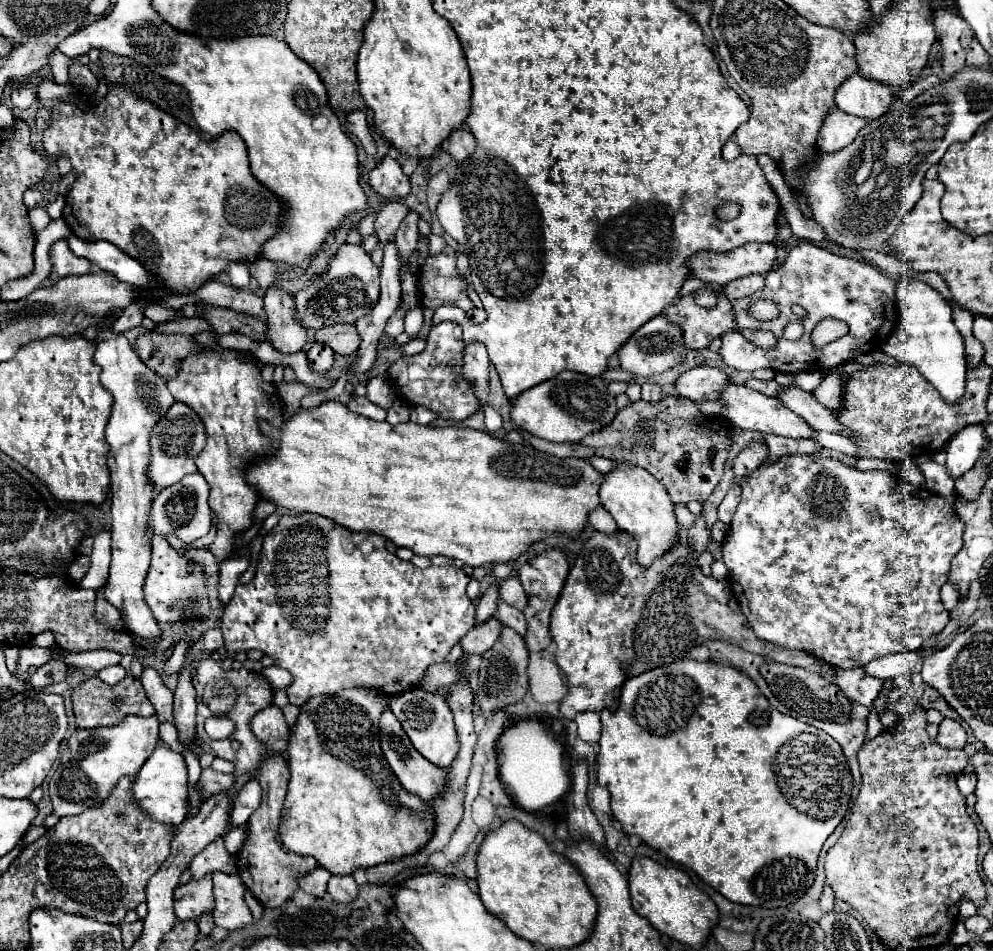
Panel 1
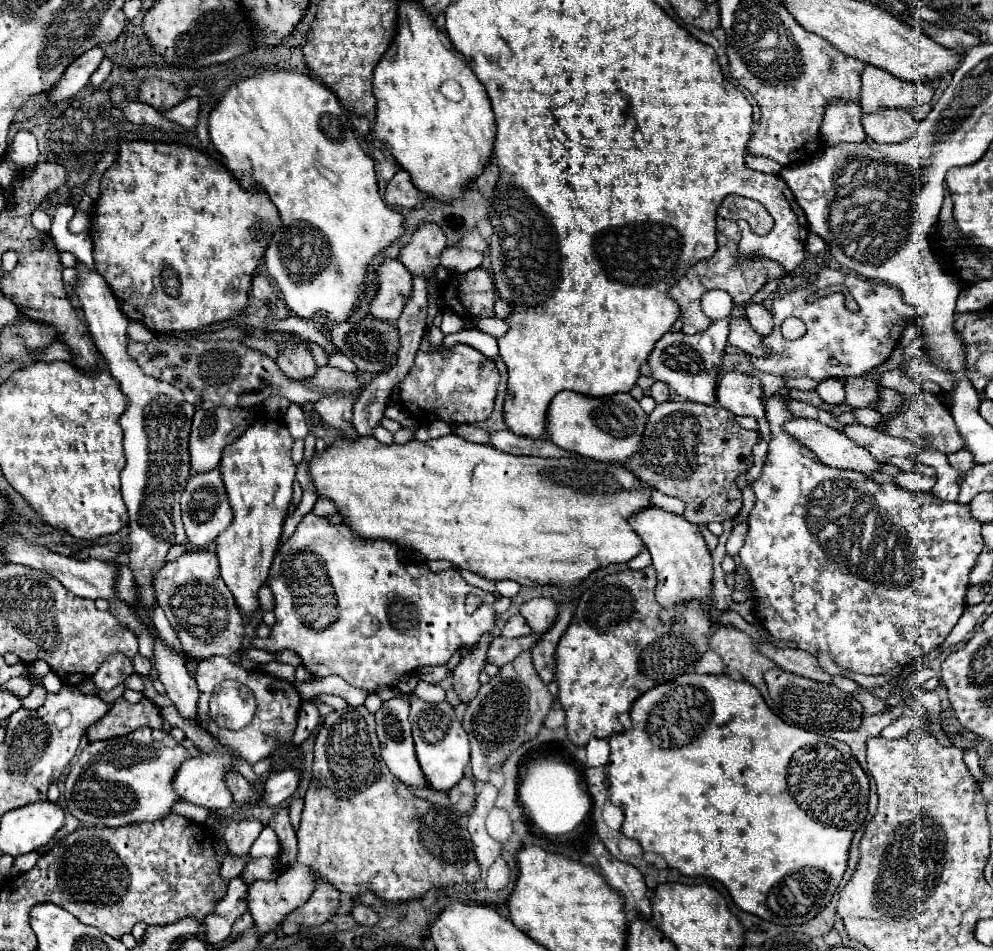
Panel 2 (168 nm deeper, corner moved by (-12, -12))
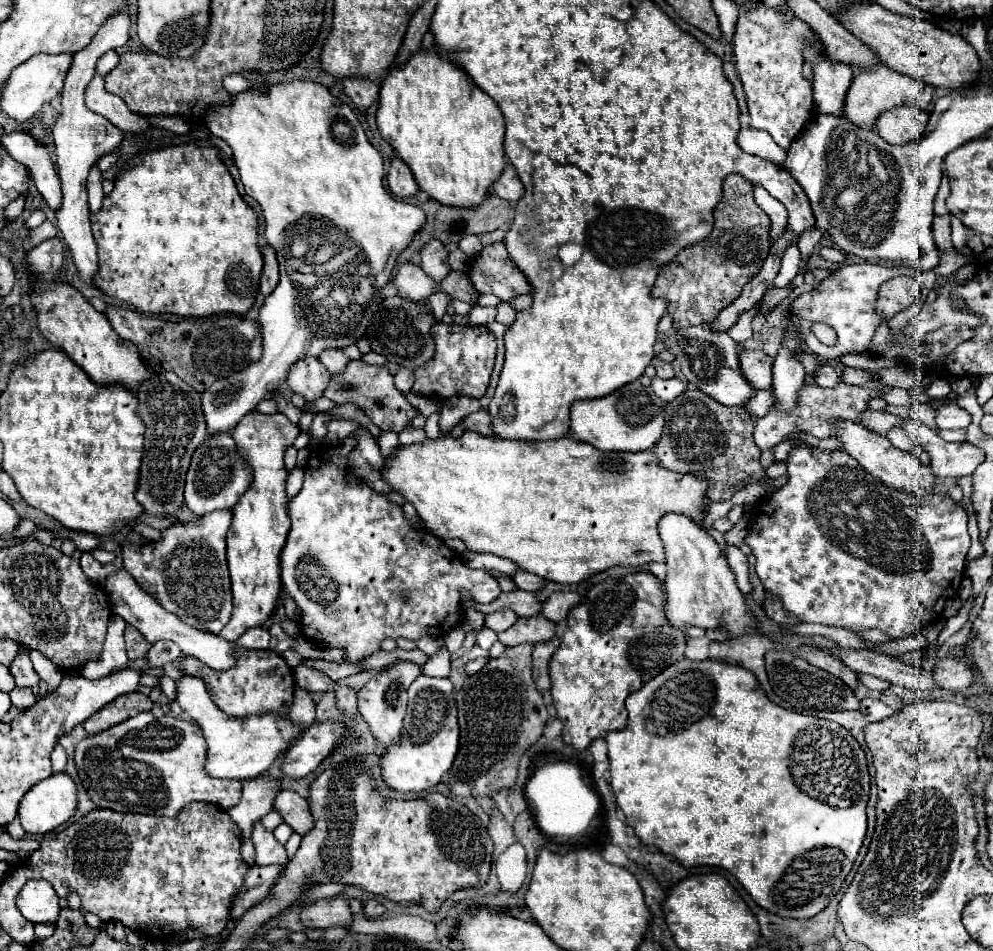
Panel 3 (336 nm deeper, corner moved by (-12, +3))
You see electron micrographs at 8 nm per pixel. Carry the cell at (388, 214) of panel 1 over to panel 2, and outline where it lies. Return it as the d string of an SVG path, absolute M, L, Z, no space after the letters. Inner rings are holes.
M421 224L409 242L403 244L399 260L411 274L429 276L439 266L439 254L445 248L445 234L437 224Z

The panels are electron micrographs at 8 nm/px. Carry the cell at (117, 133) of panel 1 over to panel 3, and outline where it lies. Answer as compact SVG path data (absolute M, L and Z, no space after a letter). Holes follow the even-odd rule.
M179 145L179 147L165 147L159 151L151 151L141 157L141 163L133 165L131 169L125 169L117 181L111 195L103 199L103 207L99 213L91 215L91 229L93 237L97 241L97 257L99 257L99 271L97 271L97 283L95 287L127 307L139 309L147 315L159 315L159 313L173 313L181 317L209 317L217 313L237 313L245 315L253 303L255 295L259 295L259 277L263 271L263 255L257 247L257 215L255 211L241 199L233 177L229 175L227 167L221 163L217 151L197 145Z

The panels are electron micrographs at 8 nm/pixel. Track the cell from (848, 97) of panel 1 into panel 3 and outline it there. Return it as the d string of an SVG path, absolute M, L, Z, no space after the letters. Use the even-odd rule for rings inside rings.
M895 107L877 119L875 129L889 145L907 145L923 137L927 121L929 115L917 107Z

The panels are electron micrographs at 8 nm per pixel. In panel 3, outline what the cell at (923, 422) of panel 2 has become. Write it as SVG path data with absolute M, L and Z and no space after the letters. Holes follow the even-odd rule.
M937 409L937 425L941 429L965 429L971 415L965 409Z

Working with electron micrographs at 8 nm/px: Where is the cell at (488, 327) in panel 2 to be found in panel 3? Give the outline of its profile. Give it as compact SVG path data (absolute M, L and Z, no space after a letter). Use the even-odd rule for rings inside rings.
M501 303L501 305L497 307L497 321L509 327L509 325L515 321L515 309L513 309L509 303Z

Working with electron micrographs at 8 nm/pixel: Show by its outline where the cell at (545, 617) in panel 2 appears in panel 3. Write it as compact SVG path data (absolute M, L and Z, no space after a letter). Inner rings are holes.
M561 591L561 593L553 593L545 603L543 603L543 615L547 619L551 619L553 623L561 623L567 619L567 613L573 605L579 603L579 595L573 591Z

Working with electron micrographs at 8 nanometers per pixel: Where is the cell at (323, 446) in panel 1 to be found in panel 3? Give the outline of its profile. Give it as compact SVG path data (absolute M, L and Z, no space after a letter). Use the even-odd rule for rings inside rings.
M453 397L449 401L445 401L443 409L441 409L441 419L439 425L441 429L447 433L441 439L429 441L425 439L423 443L413 443L407 447L399 447L397 455L391 459L385 459L385 467L381 469L383 477L387 479L387 483L401 493L409 503L415 505L419 517L425 523L425 529L439 537L441 541L445 539L453 539L459 537L465 541L465 547L469 551L479 551L479 553L495 553L499 557L511 559L519 569L525 569L529 573L535 573L547 581L555 581L555 583L581 583L585 579L589 579L595 573L607 571L611 567L641 567L647 563L665 563L665 549L663 549L663 541L659 537L657 525L659 519L669 515L669 513L679 513L685 517L691 517L693 521L697 521L697 525L703 525L705 521L705 507L707 507L707 483L703 477L695 477L689 473L675 473L669 471L665 467L659 465L657 455L653 451L641 451L641 453L601 453L599 449L595 449L589 443L577 441L573 437L563 437L563 439L549 439L549 441L503 441L503 439L495 439L495 437L483 437L477 433L463 433L461 437L451 437L449 431L453 425L457 425L467 413L473 413L481 409L477 399L471 397Z

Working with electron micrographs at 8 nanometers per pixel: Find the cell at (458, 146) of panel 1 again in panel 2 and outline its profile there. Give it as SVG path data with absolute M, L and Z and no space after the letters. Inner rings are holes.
M489 162L489 164L485 166L485 170L483 170L483 174L475 178L475 186L477 186L477 190L479 190L485 198L493 196L493 188L495 188L497 176L499 176L499 168L497 168L493 162Z

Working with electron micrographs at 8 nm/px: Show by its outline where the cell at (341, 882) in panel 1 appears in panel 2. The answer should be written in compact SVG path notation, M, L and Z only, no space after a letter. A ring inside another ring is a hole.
M353 900L351 916L353 916L359 924L365 924L365 926L373 926L373 924L377 924L377 922L379 922L377 912L375 912L371 906L365 906L365 904L363 904L363 902L359 902L359 900Z

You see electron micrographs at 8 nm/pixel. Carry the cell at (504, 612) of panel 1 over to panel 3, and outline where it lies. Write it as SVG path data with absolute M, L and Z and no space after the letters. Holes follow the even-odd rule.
M503 607L499 611L493 611L493 613L485 615L485 627L493 629L495 633L501 633L501 631L509 629L513 625L513 621L517 621L517 615L509 607Z

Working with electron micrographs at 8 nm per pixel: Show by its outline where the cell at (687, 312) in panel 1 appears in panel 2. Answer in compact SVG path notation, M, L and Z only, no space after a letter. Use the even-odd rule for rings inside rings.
M733 318L731 320L727 344L739 348L741 352L747 352L753 356L763 356L761 338L757 336L757 332L753 332L749 320L745 320L745 318Z

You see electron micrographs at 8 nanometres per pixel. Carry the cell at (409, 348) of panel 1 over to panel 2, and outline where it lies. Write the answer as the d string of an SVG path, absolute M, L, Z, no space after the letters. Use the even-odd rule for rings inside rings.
M465 328L465 330L457 332L457 334L445 336L441 348L449 348L449 346L453 346L453 344L457 344L457 342L465 342L465 344L473 346L475 350L481 350L483 356L489 358L489 360L493 360L493 362L499 358L497 340L491 338L491 336L487 336L487 334L483 334L483 332L479 332L477 328Z

